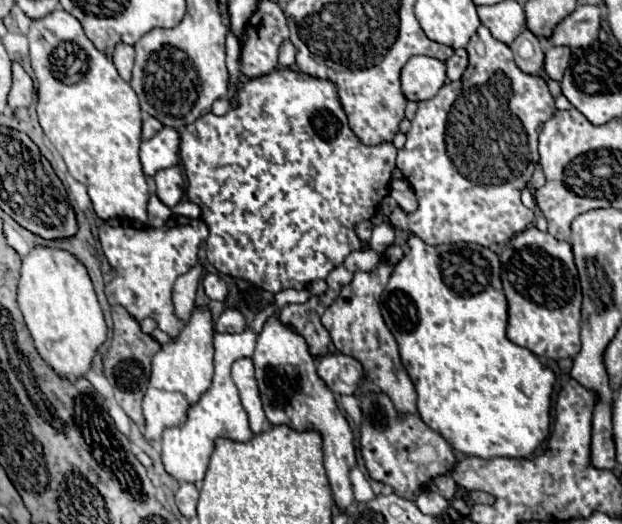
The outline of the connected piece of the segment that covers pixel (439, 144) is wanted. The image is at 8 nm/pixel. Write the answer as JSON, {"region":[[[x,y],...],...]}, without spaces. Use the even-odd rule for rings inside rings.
{"region":[[[480,25],[470,37],[466,51],[470,63],[462,79],[458,83],[444,83],[432,99],[418,103],[412,129],[406,133],[406,143],[396,159],[398,169],[418,197],[418,207],[410,215],[398,215],[398,211],[392,211],[388,217],[390,225],[420,237],[428,245],[464,241],[490,247],[496,243],[508,243],[534,221],[534,213],[520,201],[520,191],[526,187],[538,165],[540,127],[556,113],[554,97],[550,95],[546,81],[520,71],[510,47],[494,39],[484,25]]]}

